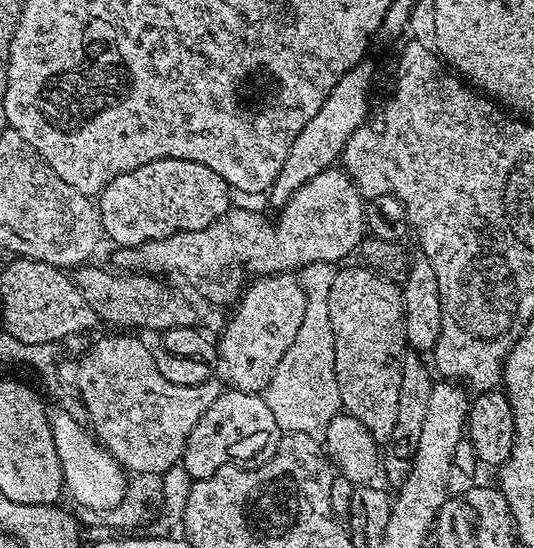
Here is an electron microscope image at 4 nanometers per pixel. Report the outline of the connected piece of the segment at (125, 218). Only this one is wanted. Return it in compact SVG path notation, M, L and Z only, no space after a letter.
M166 156L161 160L148 160L129 172L118 174L98 193L100 221L105 237L113 240L116 246L135 248L147 240L165 240L175 232L197 232L210 226L230 207L230 189L227 182L210 166L194 160L179 160Z

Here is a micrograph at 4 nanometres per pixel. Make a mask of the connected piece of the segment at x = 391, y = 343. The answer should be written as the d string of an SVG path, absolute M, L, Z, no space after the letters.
M359 266L360 268L340 268L337 267L332 274L330 282L330 298L328 305L330 306L330 330L334 334L334 374L338 382L338 394L340 395L340 407L347 415L358 418L358 422L362 422L362 426L366 426L366 430L374 437L377 445L383 446L387 440L391 438L394 431L395 419L398 415L398 392L400 378L400 362L401 356L406 351L406 337L404 334L404 297L402 288L399 283L393 282L389 277L381 275L371 270L367 266Z

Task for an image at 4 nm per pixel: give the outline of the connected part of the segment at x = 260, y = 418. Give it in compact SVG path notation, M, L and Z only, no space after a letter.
M229 387L224 390L220 397L215 398L213 404L198 419L189 434L188 441L185 442L184 454L182 457L182 468L189 472L189 477L199 478L209 476L214 470L224 464L233 462L248 462L251 456L256 456L259 452L267 453L275 445L282 430L270 410L267 399L263 395L255 392L243 392L240 388Z

